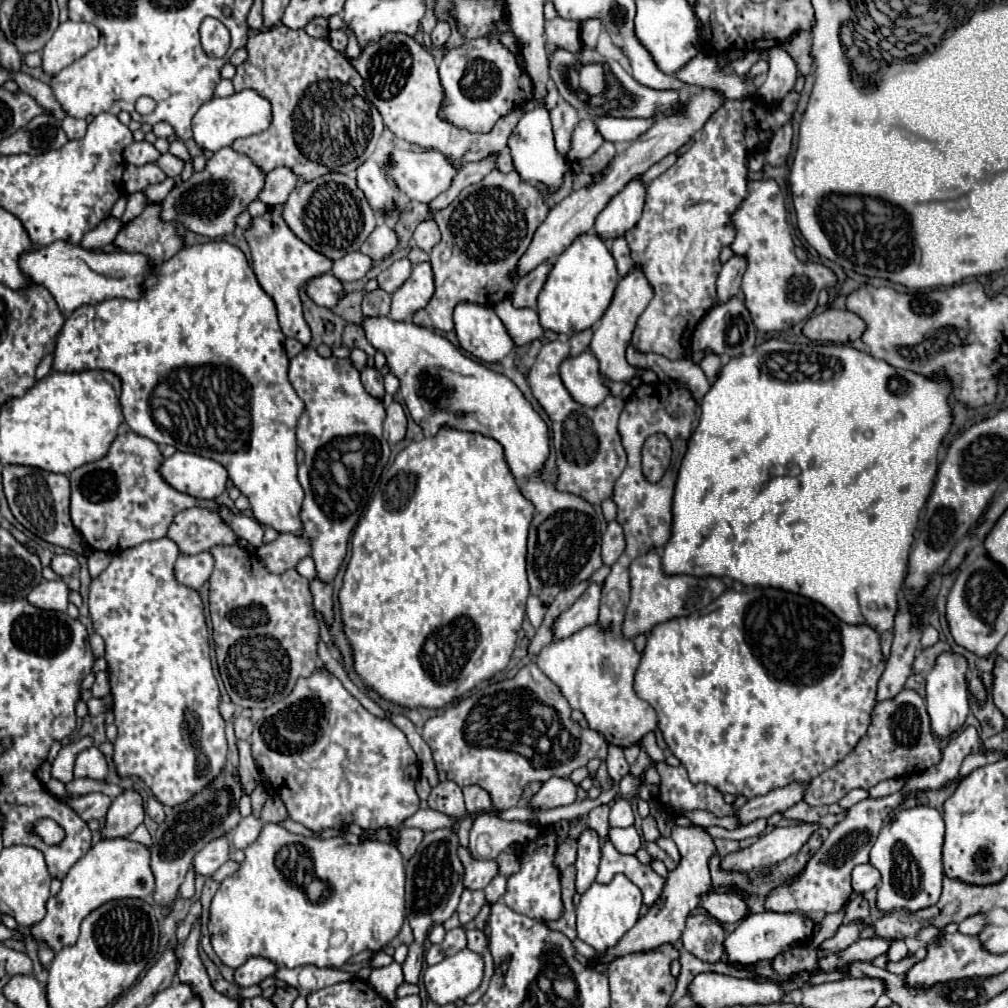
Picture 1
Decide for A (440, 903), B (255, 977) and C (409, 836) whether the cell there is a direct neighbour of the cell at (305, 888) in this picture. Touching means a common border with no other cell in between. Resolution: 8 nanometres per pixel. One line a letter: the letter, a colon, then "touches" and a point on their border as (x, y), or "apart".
A: touches (405, 890)
B: touches (257, 956)
C: touches (399, 851)

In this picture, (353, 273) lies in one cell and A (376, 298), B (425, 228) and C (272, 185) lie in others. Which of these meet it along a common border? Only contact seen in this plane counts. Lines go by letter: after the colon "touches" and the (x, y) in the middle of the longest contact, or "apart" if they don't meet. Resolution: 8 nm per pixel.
A: apart
B: apart
C: apart

